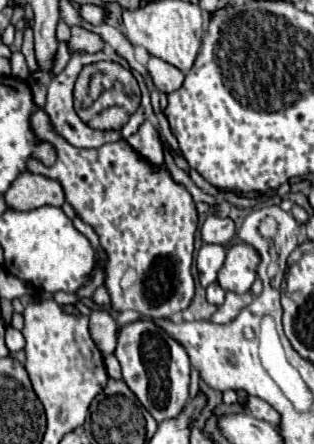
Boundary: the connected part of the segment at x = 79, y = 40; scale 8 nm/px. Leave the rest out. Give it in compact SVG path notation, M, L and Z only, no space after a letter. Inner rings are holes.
M71 27L71 39L69 39L69 51L87 51L95 53L103 49L103 41L81 27Z

